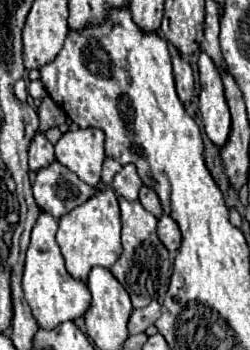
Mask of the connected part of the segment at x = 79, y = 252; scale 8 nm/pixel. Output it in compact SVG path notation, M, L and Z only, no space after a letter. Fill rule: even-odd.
M99 188L95 190L89 202L73 208L69 214L59 218L57 230L57 244L65 258L67 272L77 280L87 280L89 270L93 266L111 268L115 260L121 256L121 216L119 216L119 202L113 188Z

